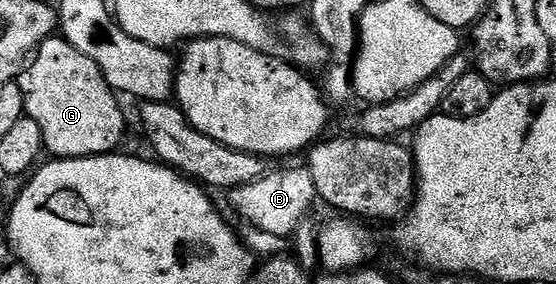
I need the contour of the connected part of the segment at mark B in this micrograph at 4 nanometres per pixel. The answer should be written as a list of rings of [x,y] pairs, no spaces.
[[[306,165],[299,169],[270,170],[257,181],[249,185],[235,187],[227,193],[232,207],[250,227],[255,227],[271,233],[271,235],[289,237],[298,230],[301,220],[316,202],[316,186],[313,184],[313,175]]]

